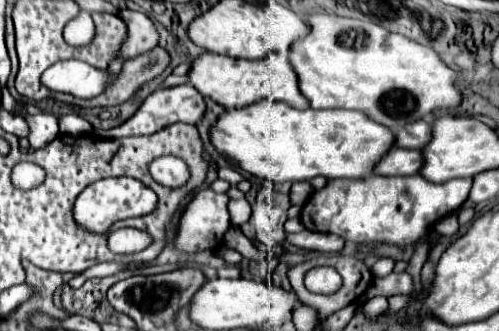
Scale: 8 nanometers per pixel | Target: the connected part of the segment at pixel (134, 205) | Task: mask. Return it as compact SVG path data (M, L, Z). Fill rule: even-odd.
M104 178L90 184L74 204L74 220L90 232L106 232L114 222L150 214L156 206L156 194L134 178Z

